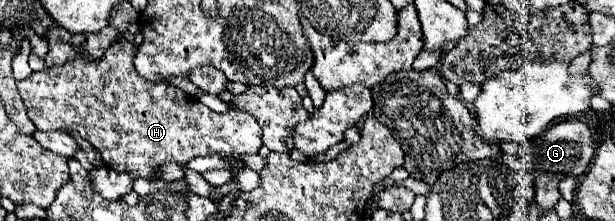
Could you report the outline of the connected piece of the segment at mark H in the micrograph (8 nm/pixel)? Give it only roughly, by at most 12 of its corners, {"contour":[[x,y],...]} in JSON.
{"contour":[[136,46],[18,82],[38,130],[114,172],[258,154],[246,110],[212,112],[134,68]]}

